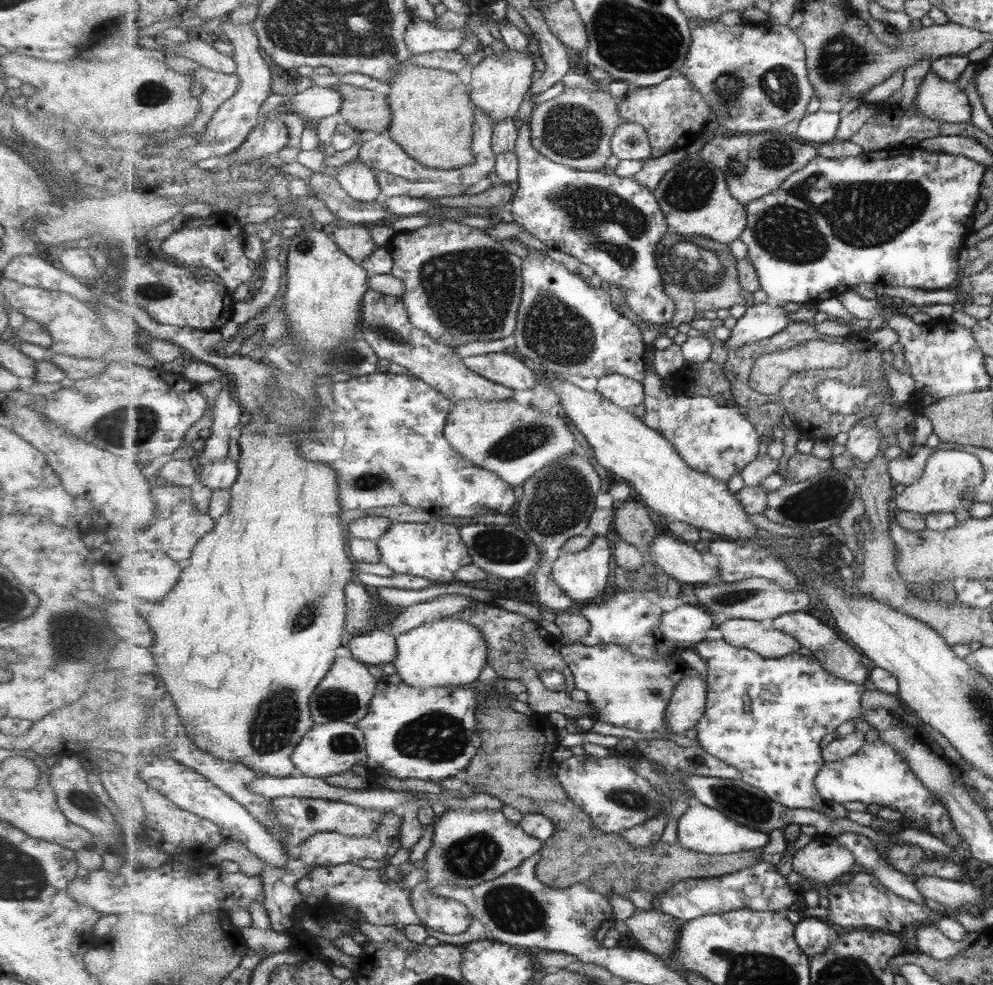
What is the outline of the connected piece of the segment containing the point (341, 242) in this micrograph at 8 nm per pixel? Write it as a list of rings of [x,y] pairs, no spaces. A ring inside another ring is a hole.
[[[340,224],[337,225],[332,236],[339,248],[343,249],[353,260],[361,265],[365,259],[369,259],[377,249],[377,244],[371,236],[371,228],[366,224]]]

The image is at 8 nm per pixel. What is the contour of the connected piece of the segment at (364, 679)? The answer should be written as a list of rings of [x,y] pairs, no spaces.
[[[337,658],[329,675],[319,684],[315,694],[311,696],[310,709],[314,721],[319,724],[340,720],[346,723],[358,724],[370,711],[371,701],[378,691],[379,680],[369,672],[369,666],[352,658]]]

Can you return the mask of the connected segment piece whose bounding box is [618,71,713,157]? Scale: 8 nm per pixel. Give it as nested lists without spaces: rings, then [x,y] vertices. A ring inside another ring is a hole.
[[[675,71],[669,79],[654,87],[631,88],[618,105],[623,118],[647,129],[653,146],[653,157],[685,149],[705,131],[707,120],[713,116],[709,101],[683,71]]]

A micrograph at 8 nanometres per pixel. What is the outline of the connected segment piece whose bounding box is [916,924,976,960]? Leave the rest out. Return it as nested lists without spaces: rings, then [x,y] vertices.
[[[925,924],[925,928],[917,930],[916,941],[918,950],[937,958],[947,960],[969,949],[975,942],[976,935],[969,934],[963,941],[950,940],[935,925]]]

